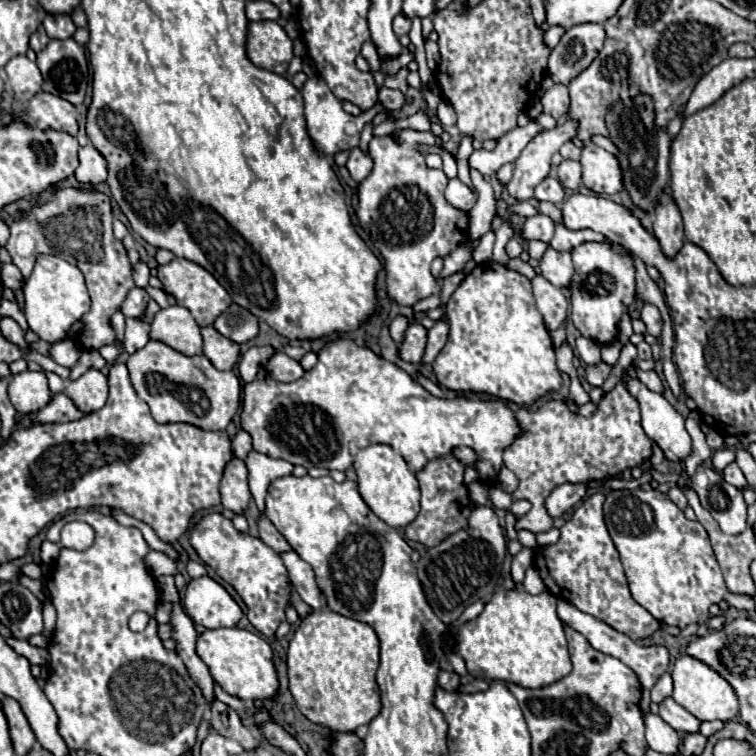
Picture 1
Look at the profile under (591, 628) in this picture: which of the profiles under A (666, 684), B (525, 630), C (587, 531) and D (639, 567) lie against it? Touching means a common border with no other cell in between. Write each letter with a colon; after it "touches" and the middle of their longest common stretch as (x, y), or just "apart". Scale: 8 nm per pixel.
A: touches (657, 679)
B: touches (557, 614)
C: touches (597, 618)
D: apart

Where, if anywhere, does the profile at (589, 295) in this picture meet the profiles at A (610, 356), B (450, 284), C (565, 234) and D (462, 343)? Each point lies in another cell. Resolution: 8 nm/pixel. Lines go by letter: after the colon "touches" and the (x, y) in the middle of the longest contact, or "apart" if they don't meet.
A: touches (609, 342)
B: apart
C: touches (587, 241)
D: apart

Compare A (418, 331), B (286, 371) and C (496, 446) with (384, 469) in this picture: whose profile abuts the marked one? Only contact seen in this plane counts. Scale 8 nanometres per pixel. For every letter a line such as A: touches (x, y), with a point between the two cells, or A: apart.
A: apart
B: apart
C: touches (391, 448)

